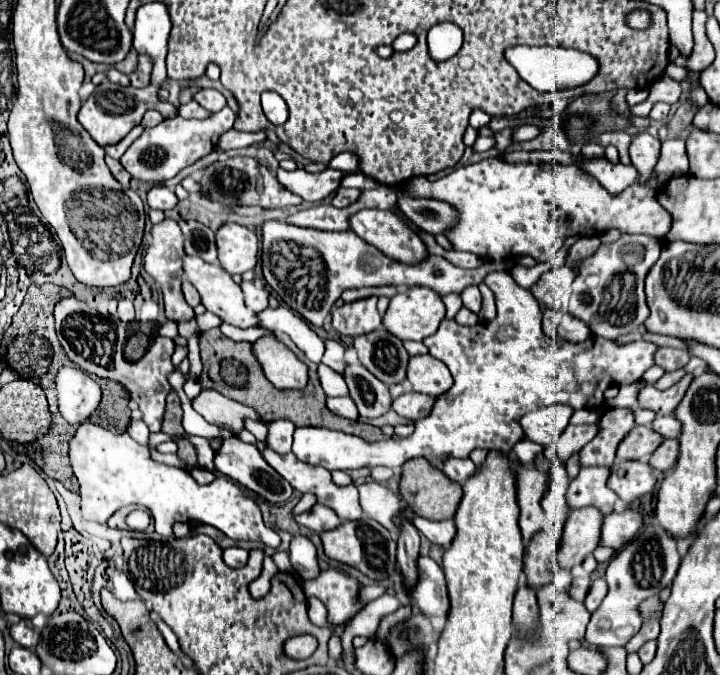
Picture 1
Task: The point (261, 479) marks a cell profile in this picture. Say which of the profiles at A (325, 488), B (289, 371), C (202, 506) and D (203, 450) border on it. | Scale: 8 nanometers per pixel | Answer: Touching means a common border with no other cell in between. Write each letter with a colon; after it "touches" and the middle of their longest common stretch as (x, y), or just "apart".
A: touches (276, 471)
B: apart
C: touches (232, 480)
D: touches (213, 462)

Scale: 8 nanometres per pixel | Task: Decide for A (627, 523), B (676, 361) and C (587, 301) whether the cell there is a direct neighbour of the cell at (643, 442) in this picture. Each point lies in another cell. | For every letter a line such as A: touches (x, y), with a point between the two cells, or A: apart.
A: apart
B: apart
C: apart

